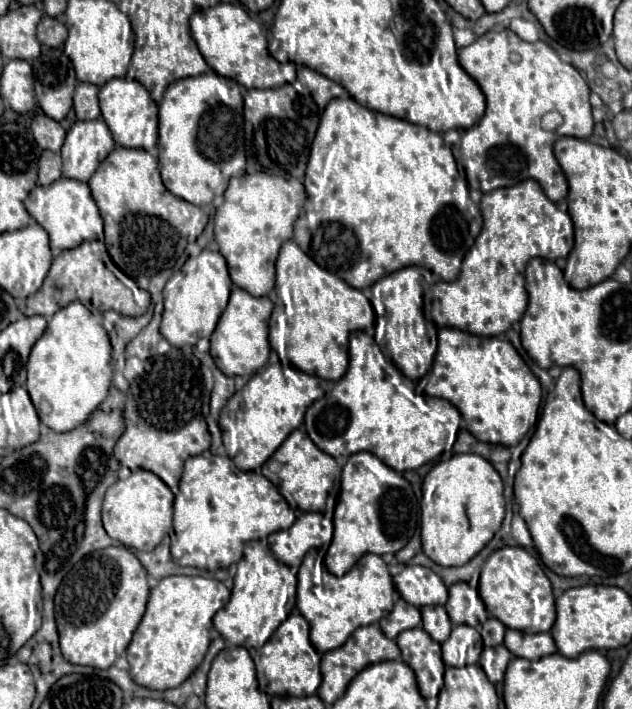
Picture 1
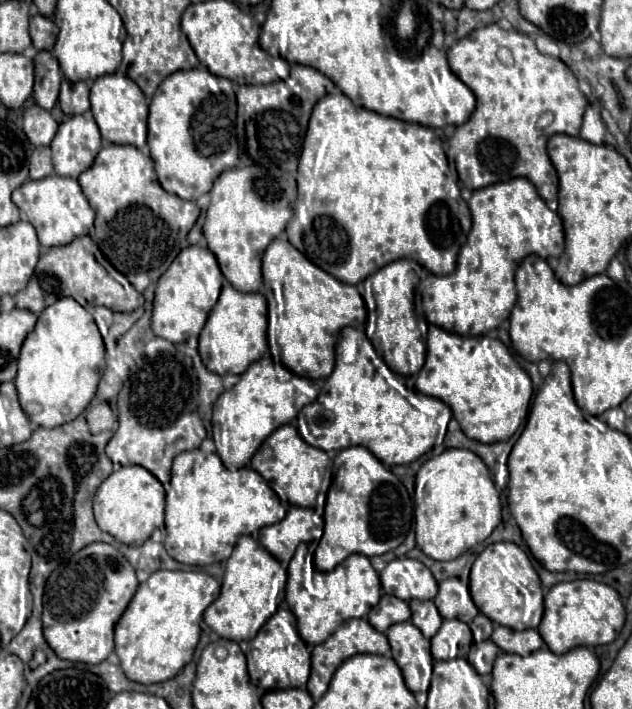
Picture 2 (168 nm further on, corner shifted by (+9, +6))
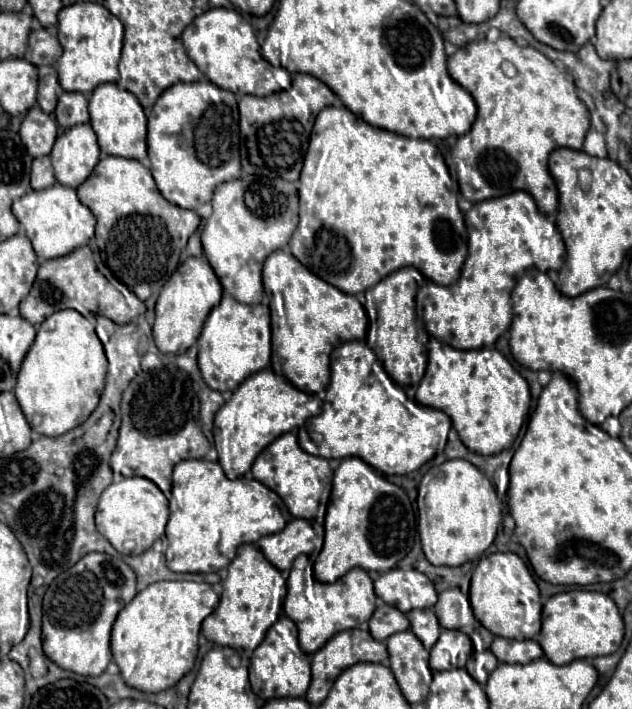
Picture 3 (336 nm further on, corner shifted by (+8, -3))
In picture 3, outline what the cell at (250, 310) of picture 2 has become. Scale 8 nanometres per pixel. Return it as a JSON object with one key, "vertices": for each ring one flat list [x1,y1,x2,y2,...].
{"vertices":[[224,295,208,315,198,339,198,365,204,381,216,391,234,391,244,379,270,365,270,309,244,305]]}

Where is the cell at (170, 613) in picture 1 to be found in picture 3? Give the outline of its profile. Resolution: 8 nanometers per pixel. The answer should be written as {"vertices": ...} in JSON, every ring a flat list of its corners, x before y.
{"vertices":[[217,573,204,575,204,581,194,579,173,579,178,581,158,581,148,585,144,591,140,591,120,613,118,613,114,631,112,631,112,655,116,665,120,667,120,673,124,681,144,693,158,693,164,689,174,687,192,667,198,653,198,635,202,621,216,609,218,595,210,585,221,581]]}

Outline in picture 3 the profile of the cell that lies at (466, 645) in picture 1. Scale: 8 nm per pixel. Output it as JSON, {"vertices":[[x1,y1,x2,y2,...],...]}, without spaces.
{"vertices":[[444,629,440,633,438,643,430,651,430,669,444,671,444,669,464,667,470,655,472,655,470,637,460,631]]}

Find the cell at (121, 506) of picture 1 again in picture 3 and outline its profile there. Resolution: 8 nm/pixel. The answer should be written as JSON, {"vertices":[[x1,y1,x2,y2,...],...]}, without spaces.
{"vertices":[[128,477,120,483,112,483,100,495,96,507,96,529,112,543,112,547,122,555,140,555,152,547,152,543,162,537,168,521,168,499,164,497,150,479]]}

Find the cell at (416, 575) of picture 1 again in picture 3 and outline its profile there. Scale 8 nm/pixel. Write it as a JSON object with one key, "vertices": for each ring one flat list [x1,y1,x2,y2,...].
{"vertices":[[396,567,386,571,374,583,374,591,384,603,398,607,402,613,434,607,438,601,438,593,430,579,416,569,402,571]]}

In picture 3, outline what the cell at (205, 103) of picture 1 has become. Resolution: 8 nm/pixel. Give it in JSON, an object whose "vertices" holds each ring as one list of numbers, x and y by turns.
{"vertices":[[176,83,158,97,148,115,152,177,162,197,182,209,208,203,216,185,240,177,238,143,236,97,212,83]]}

